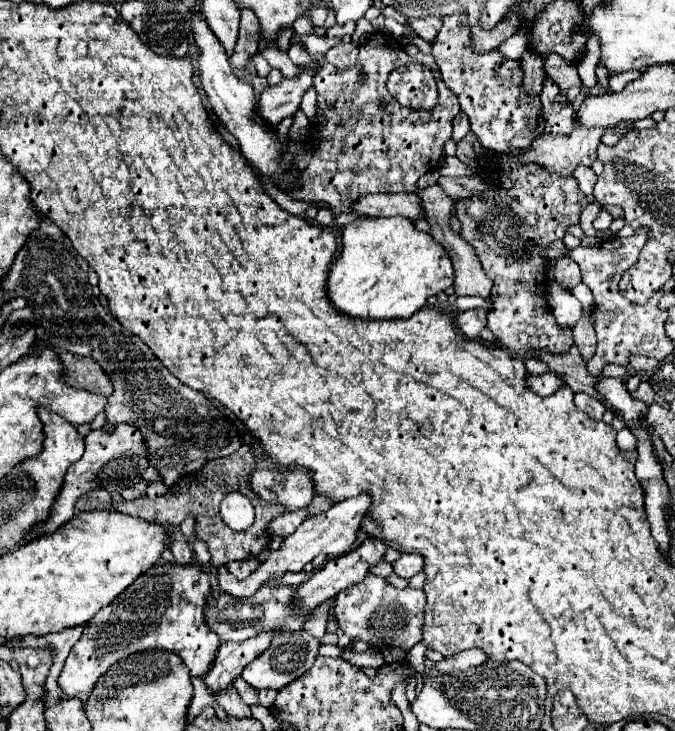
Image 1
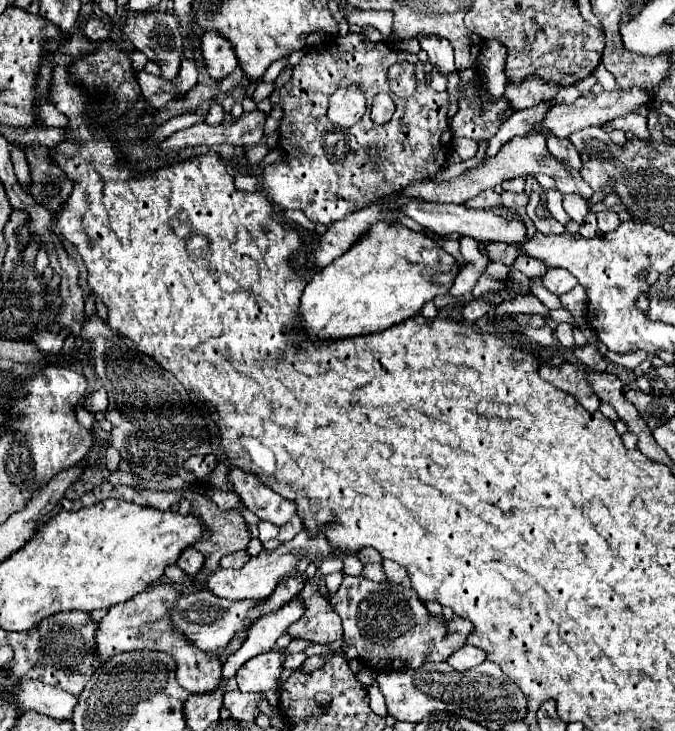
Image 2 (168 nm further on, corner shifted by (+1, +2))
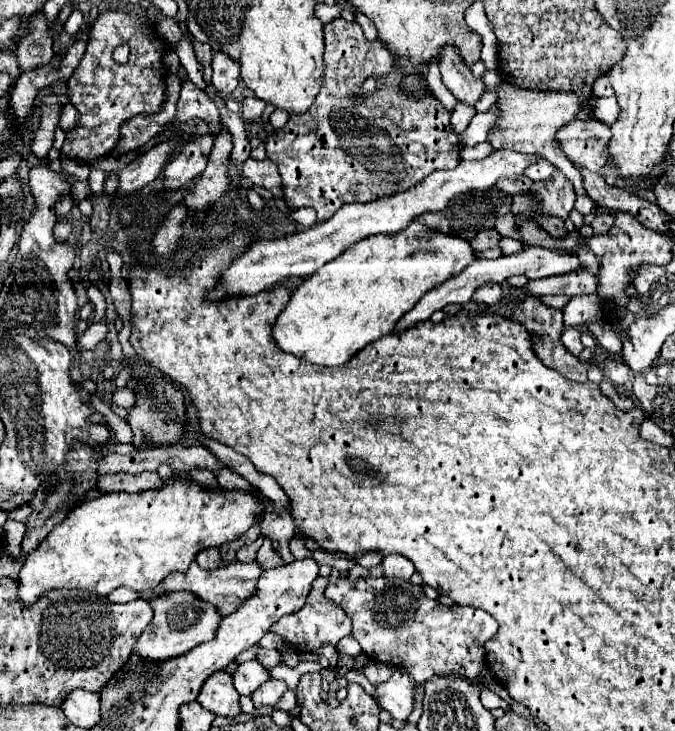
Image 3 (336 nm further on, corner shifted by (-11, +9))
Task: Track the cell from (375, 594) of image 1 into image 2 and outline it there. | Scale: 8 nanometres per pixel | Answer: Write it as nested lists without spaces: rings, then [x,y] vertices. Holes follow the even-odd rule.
[[[344,576],[344,582],[340,584],[340,588],[328,594],[328,598],[334,612],[342,618],[344,642],[348,646],[354,646],[358,650],[358,660],[372,670],[420,668],[424,662],[446,662],[452,652],[456,652],[466,644],[468,634],[474,630],[472,624],[460,616],[454,616],[452,620],[446,620],[444,616],[440,616],[440,622],[436,622],[436,618],[426,610],[416,590],[412,588],[400,588],[388,582],[378,584],[362,576]]]

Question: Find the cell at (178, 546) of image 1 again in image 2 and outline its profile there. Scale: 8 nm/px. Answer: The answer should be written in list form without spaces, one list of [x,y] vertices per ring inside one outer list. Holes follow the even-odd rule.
[[[190,546],[190,548],[186,548],[186,550],[180,554],[178,566],[180,566],[186,574],[196,576],[196,574],[202,570],[202,566],[204,566],[204,558],[202,558],[202,554],[200,554],[196,548]]]

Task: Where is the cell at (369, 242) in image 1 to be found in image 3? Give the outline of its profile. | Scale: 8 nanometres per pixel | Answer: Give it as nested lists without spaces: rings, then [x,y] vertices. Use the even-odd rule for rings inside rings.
[[[418,221],[410,223],[404,231],[396,235],[372,235],[356,243],[356,247],[348,247],[344,255],[336,257],[332,263],[326,263],[324,267],[320,267],[320,271],[316,271],[316,275],[304,279],[304,283],[296,287],[288,307],[276,319],[274,339],[282,351],[310,363],[326,367],[344,365],[362,347],[382,335],[392,333],[404,311],[410,311],[422,295],[432,291],[432,287],[464,271],[464,267],[468,267],[468,263],[472,263],[474,259],[476,251],[470,247],[468,241],[428,229],[424,223]]]

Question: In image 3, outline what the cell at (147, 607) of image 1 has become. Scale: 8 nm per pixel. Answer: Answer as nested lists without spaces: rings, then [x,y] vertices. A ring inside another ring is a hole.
[[[218,671],[216,675],[210,675],[204,681],[204,687],[198,695],[198,701],[204,709],[216,713],[216,715],[238,715],[238,693],[236,687],[232,687],[232,675],[226,671]]]

